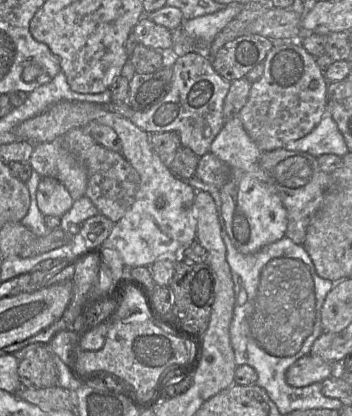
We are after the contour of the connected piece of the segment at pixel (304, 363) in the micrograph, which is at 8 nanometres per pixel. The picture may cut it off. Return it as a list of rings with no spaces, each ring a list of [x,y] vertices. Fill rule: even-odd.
[[[310,355],[296,360],[286,371],[285,378],[288,385],[305,387],[313,383],[321,383],[334,376],[335,364],[325,362],[318,357]]]

